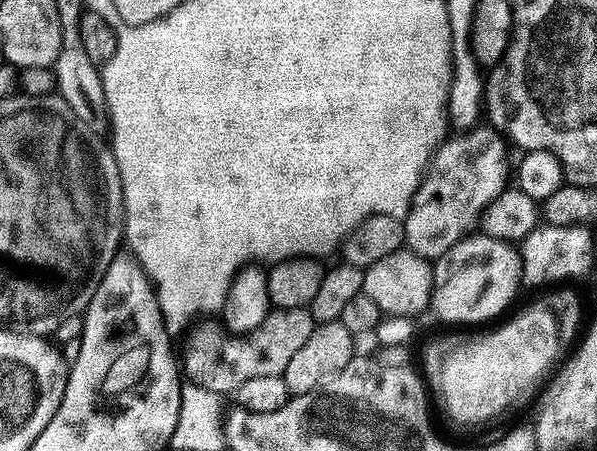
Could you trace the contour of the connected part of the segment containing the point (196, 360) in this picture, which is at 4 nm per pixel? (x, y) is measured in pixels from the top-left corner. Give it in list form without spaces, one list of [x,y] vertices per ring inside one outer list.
[[[309,307],[274,308],[264,318],[264,322],[256,326],[256,330],[245,334],[228,332],[217,319],[206,318],[189,329],[185,337],[186,349],[182,354],[180,352],[180,368],[191,384],[199,384],[200,387],[213,392],[234,394],[237,393],[240,382],[248,382],[248,378],[261,378],[262,375],[267,374],[281,376],[284,370],[288,370],[288,361],[300,351],[300,346],[304,346],[304,342],[308,342],[314,327],[316,325]]]

